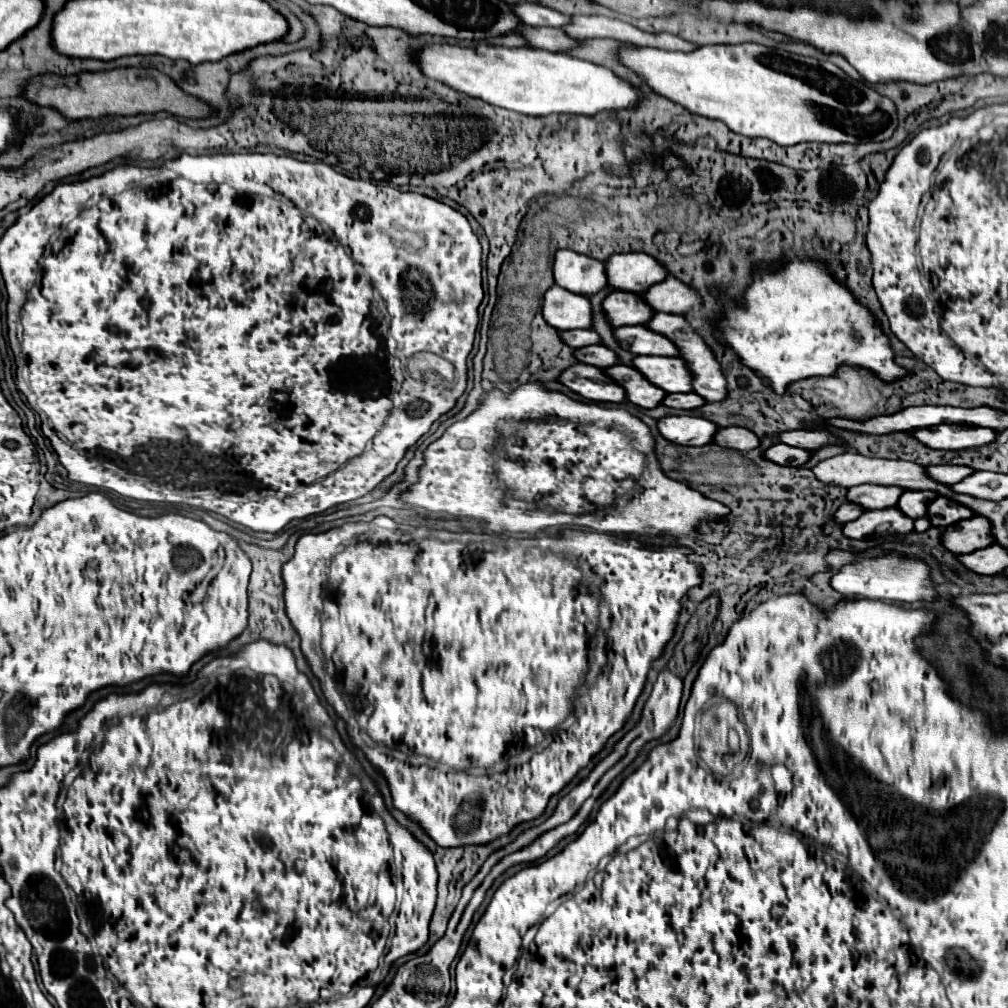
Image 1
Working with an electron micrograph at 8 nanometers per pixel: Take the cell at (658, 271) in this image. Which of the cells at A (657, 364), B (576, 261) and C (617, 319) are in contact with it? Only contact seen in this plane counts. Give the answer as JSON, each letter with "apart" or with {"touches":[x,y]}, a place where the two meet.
{"A":"apart","B":{"touches":[605,273]},"C":{"touches":[627,291]}}

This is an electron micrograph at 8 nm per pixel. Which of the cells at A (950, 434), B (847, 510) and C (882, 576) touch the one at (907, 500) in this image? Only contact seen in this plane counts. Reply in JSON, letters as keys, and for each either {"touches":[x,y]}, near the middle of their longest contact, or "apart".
{"A":"apart","B":"apart","C":"apart"}

